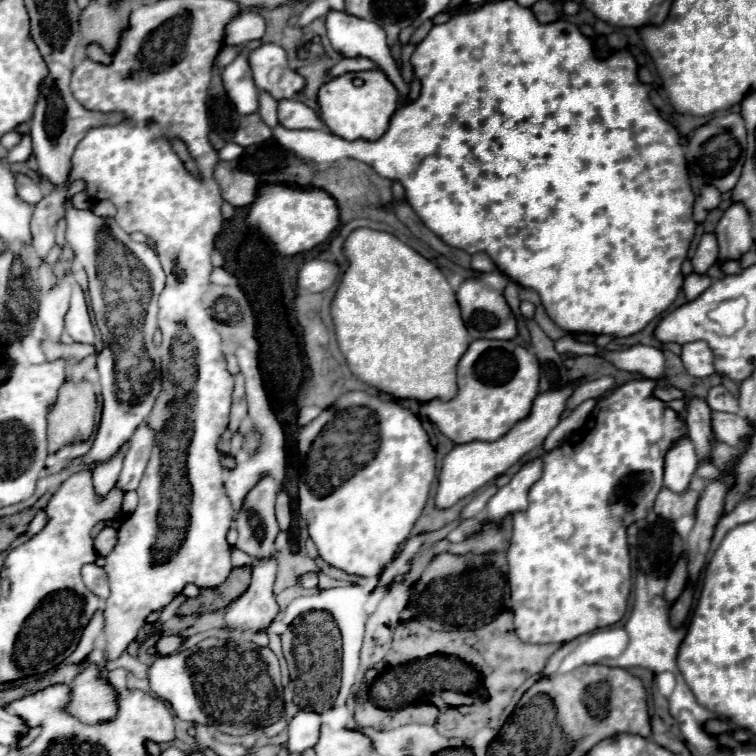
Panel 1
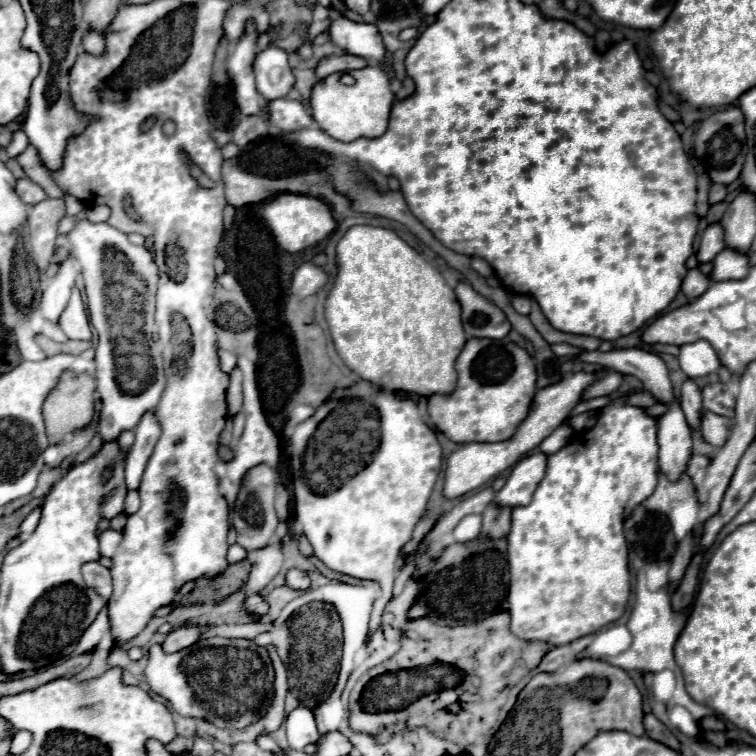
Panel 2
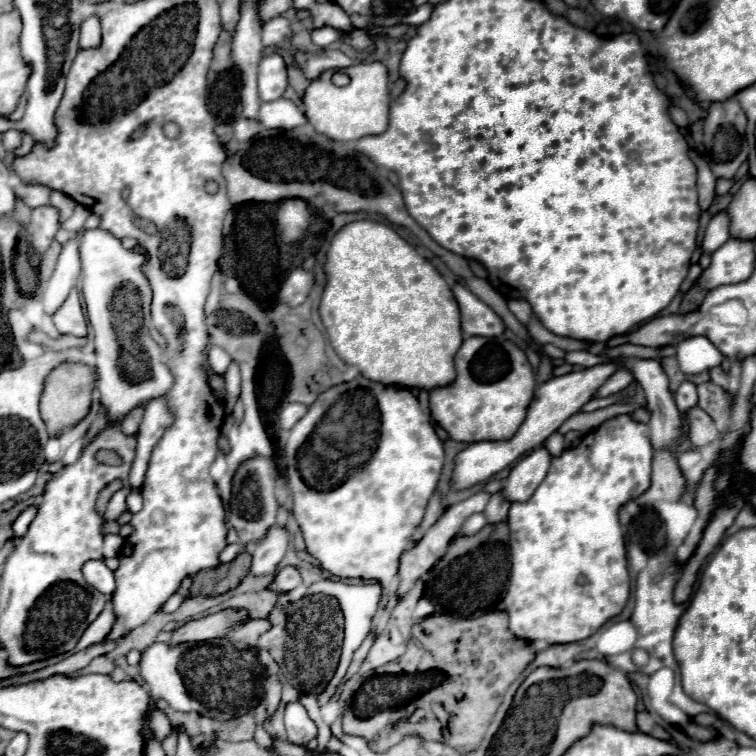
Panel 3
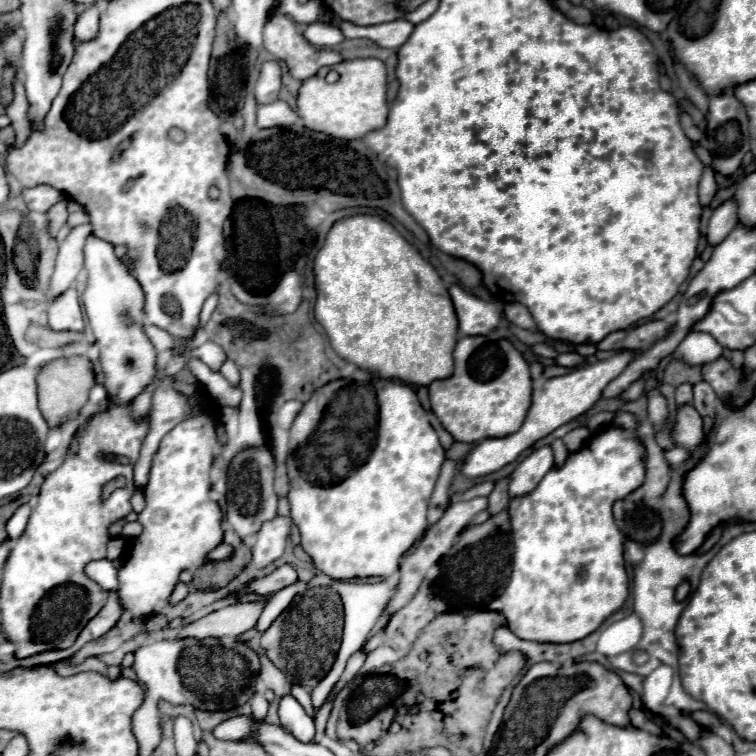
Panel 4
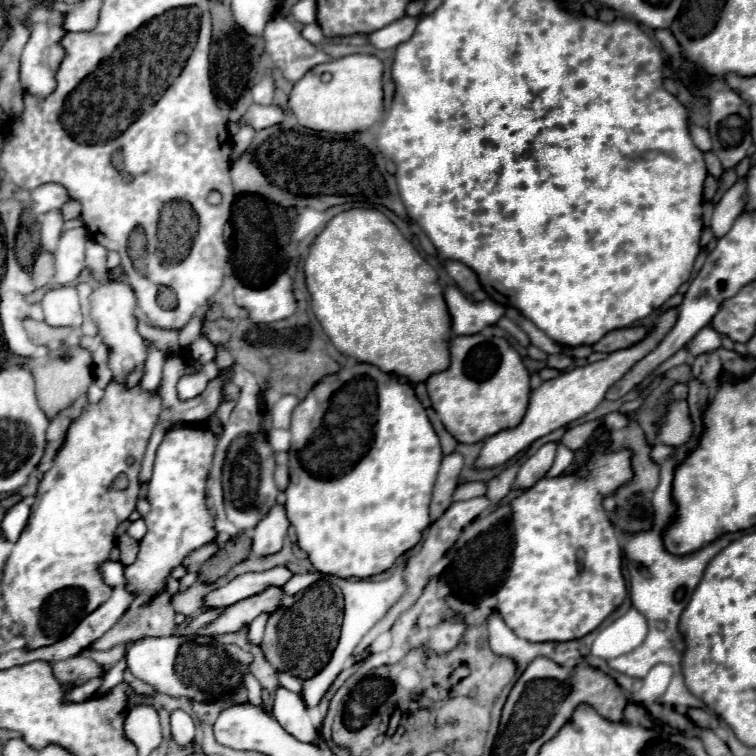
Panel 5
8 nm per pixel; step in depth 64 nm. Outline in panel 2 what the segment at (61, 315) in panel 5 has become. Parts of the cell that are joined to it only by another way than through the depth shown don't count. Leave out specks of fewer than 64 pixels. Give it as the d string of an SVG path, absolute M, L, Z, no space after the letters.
M74 288L72 298L70 298L64 314L60 316L60 328L72 340L92 340L92 330L90 330L86 308L84 308L78 288Z

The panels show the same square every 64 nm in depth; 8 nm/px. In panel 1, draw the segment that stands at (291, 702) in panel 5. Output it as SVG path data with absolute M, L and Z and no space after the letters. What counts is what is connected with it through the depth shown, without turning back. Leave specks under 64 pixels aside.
M298 712L288 726L288 752L302 754L306 748L314 748L320 736L320 716L316 712Z

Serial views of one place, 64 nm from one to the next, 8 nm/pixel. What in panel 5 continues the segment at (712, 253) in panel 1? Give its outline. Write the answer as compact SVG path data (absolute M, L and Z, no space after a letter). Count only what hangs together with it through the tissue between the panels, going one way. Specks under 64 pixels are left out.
M738 180L724 196L722 200L716 204L712 222L710 222L710 230L714 234L714 238L722 238L734 224L734 220L744 212L744 180Z

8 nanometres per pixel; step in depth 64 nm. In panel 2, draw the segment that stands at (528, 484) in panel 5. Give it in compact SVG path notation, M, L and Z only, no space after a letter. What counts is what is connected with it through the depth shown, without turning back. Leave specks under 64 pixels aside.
M534 452L526 458L522 458L514 466L504 488L496 492L494 504L500 508L504 508L504 506L508 506L508 508L526 506L532 500L536 486L544 478L544 472L546 472L546 454Z

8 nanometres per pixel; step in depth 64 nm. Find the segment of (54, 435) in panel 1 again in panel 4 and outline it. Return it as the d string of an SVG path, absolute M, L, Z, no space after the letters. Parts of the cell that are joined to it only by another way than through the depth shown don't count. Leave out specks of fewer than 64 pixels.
M82 356L72 358L58 358L42 368L38 374L38 406L48 422L50 428L60 426L66 422L66 418L74 412L80 412L82 406L88 402L88 392L96 384L96 374L92 368L92 362Z

